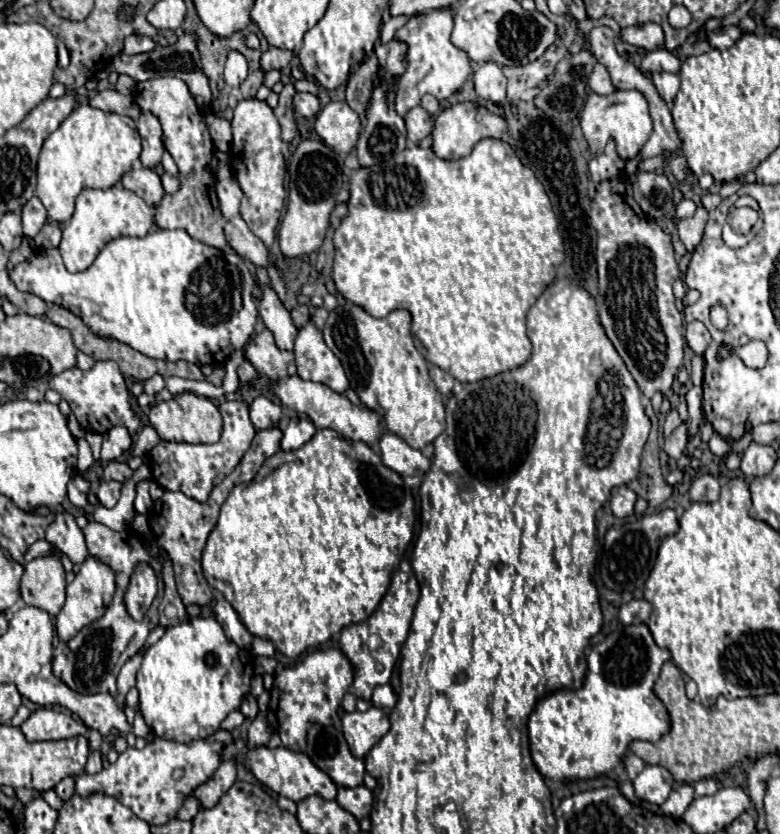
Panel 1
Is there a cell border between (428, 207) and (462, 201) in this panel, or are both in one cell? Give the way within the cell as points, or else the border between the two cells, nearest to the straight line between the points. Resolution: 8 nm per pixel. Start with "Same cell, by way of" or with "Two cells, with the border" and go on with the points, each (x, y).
Same cell, by way of (449, 206)

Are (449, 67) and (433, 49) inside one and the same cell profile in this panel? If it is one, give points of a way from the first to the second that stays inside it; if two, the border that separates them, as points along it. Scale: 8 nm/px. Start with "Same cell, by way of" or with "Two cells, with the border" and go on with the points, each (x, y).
Same cell, by way of (442, 56)

